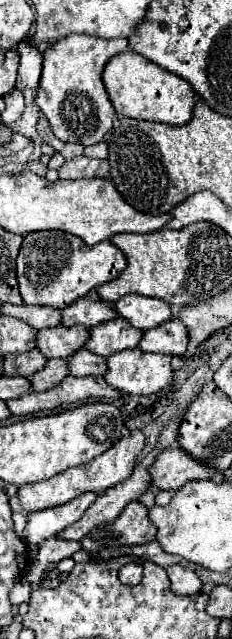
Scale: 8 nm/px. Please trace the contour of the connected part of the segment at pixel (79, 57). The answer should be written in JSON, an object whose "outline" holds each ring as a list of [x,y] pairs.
{"outline":[[[69,35],[49,45],[43,53],[43,75],[37,89],[37,107],[45,113],[53,133],[61,141],[95,145],[111,129],[115,109],[101,81],[105,63],[127,49],[127,39],[101,39],[91,35]]]}

